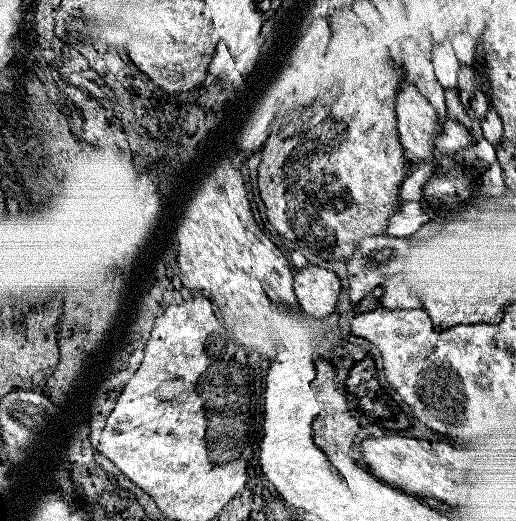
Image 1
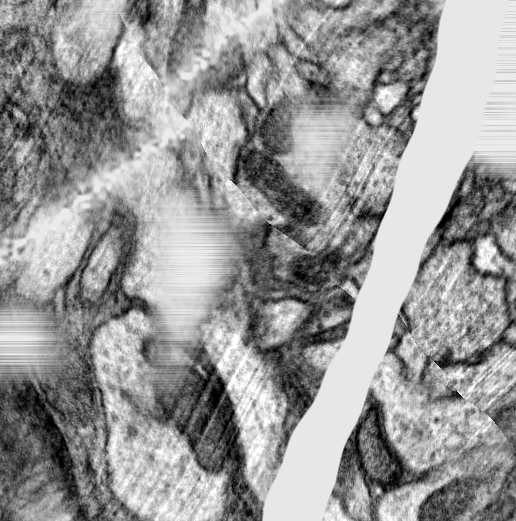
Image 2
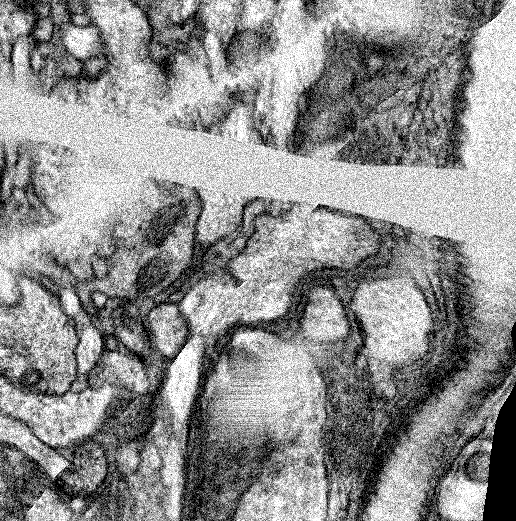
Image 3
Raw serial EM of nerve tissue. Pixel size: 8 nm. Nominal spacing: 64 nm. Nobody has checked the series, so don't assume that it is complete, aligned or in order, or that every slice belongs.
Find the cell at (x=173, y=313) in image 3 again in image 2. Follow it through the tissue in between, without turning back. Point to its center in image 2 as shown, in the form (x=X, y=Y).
(x=279, y=319)

